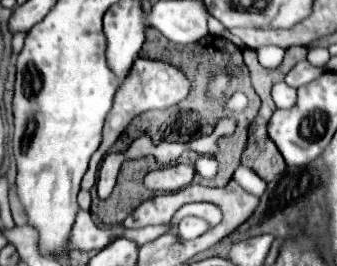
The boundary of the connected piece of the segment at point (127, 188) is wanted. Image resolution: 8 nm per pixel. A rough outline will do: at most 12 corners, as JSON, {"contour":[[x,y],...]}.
{"contour":[[151,156],[125,160],[107,200],[93,194],[91,214],[121,224],[153,192],[143,186]]}

